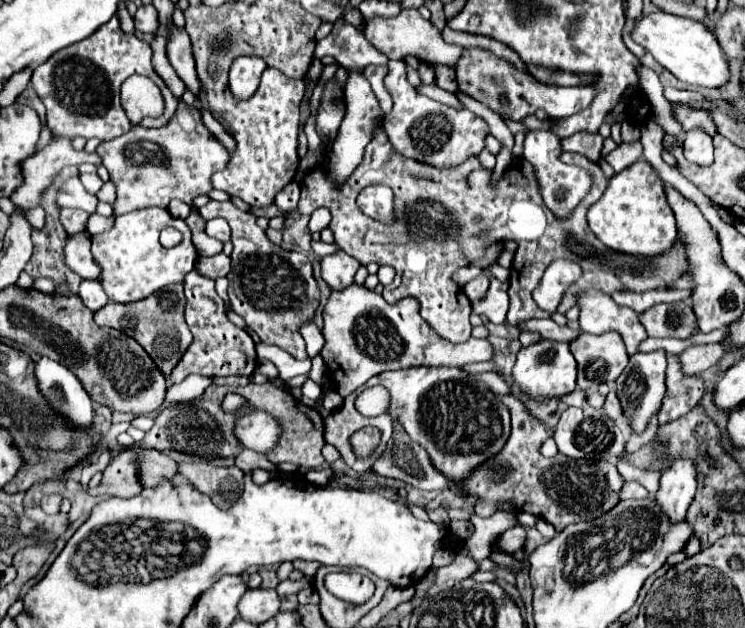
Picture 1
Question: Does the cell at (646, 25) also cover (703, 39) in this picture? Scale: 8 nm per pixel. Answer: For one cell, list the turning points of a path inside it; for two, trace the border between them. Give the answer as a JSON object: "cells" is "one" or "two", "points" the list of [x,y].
{"cells":"one","points":[[675,36]]}

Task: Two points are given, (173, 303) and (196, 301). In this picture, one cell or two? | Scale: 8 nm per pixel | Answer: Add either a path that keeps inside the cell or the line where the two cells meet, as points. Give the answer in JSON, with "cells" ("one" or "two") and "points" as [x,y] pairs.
{"cells":"two","points":[[186,305],[184,313],[186,322]]}

